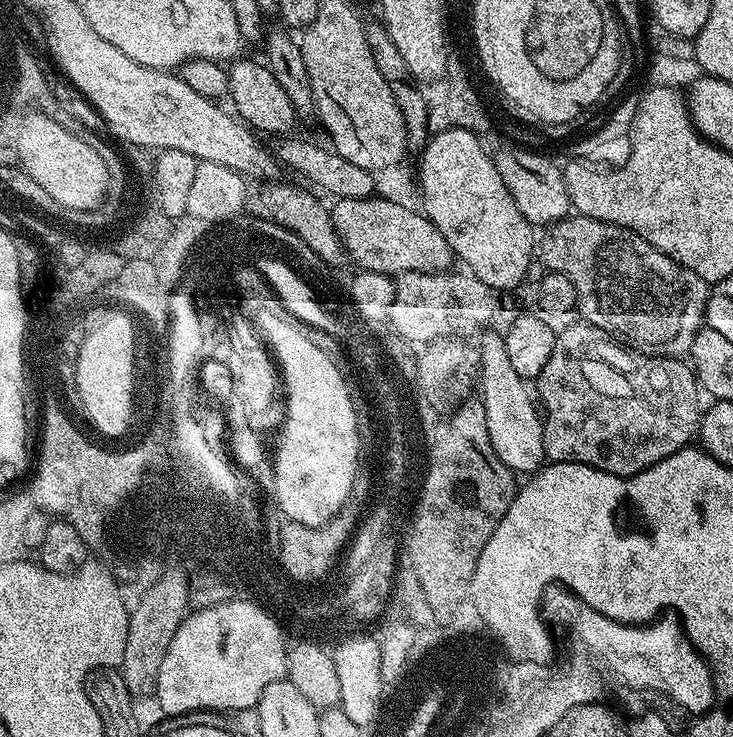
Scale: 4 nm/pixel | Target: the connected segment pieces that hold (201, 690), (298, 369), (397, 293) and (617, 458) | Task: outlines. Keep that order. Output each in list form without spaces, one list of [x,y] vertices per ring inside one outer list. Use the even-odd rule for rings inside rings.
[[[230,600],[218,605],[197,607],[185,616],[166,650],[166,658],[162,660],[156,682],[158,702],[165,710],[179,708],[182,712],[204,712],[207,708],[213,708],[216,712],[255,709],[262,698],[262,690],[266,690],[266,686],[275,681],[274,674],[282,671],[279,640],[280,633],[271,629],[262,614],[256,613],[256,607],[250,600]]]
[[[274,312],[261,316],[261,321],[257,325],[260,336],[268,332],[268,337],[263,341],[282,373],[282,388],[286,393],[286,415],[278,432],[280,434],[278,443],[281,445],[279,481],[285,487],[275,502],[284,505],[288,516],[295,516],[298,520],[302,518],[304,523],[320,523],[321,518],[328,517],[336,511],[336,505],[344,499],[344,494],[351,483],[356,456],[352,409],[349,408],[344,385],[340,383],[335,368],[332,368],[332,364],[317,352],[320,344],[315,339],[311,340],[306,334],[308,332],[300,324],[292,328],[284,324],[284,321],[277,319]]]
[[[456,271],[401,272],[395,277],[391,317],[397,321],[397,337],[416,346],[427,346],[437,340],[472,338],[468,336],[500,326],[496,324],[507,325],[513,319],[514,312],[504,308],[497,289],[467,271]]]
[[[579,323],[557,335],[554,354],[534,384],[542,405],[545,457],[558,464],[585,464],[606,474],[633,476],[689,447],[702,419],[702,389],[695,371],[683,359],[645,356],[609,338],[598,326]]]

